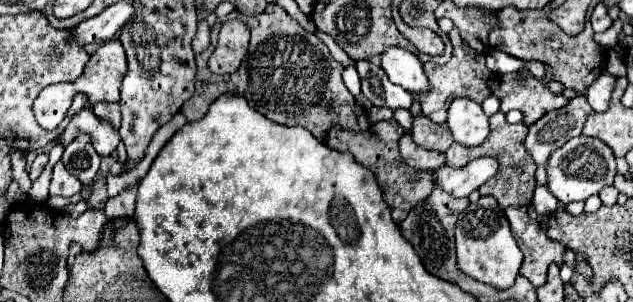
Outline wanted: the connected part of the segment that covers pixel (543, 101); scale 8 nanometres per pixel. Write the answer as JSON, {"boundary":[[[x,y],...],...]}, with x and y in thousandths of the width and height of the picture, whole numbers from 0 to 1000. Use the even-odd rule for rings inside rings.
{"boundary":[[[861,219],[861,265],[847,268],[840,248],[834,248],[834,262],[821,281],[815,268],[818,242],[812,248],[790,248],[784,255],[784,281],[777,288],[777,308],[790,328],[790,361],[796,374],[803,374],[806,361],[818,361],[828,374],[828,414],[837,421],[840,407],[847,407],[856,381],[863,381],[872,361],[885,361],[894,354],[897,328],[888,315],[872,315],[866,295],[867,272],[872,265],[872,225]]]}

